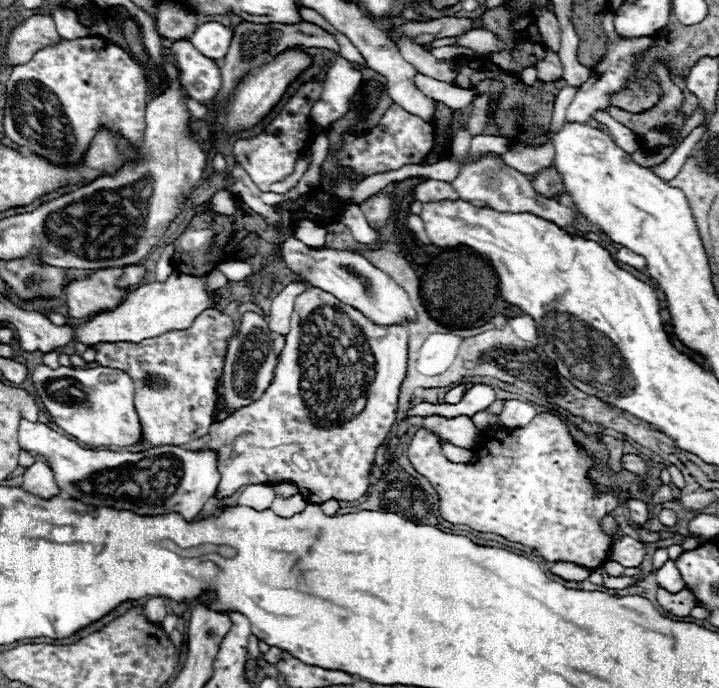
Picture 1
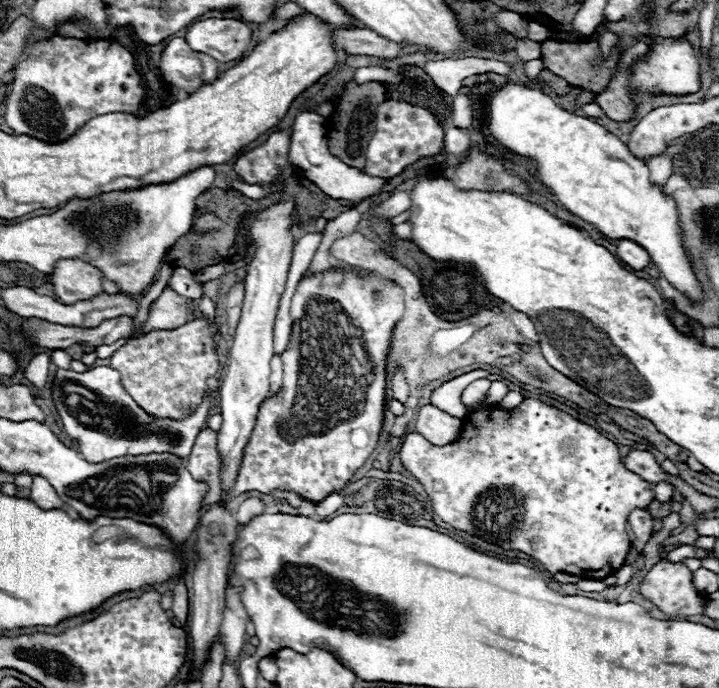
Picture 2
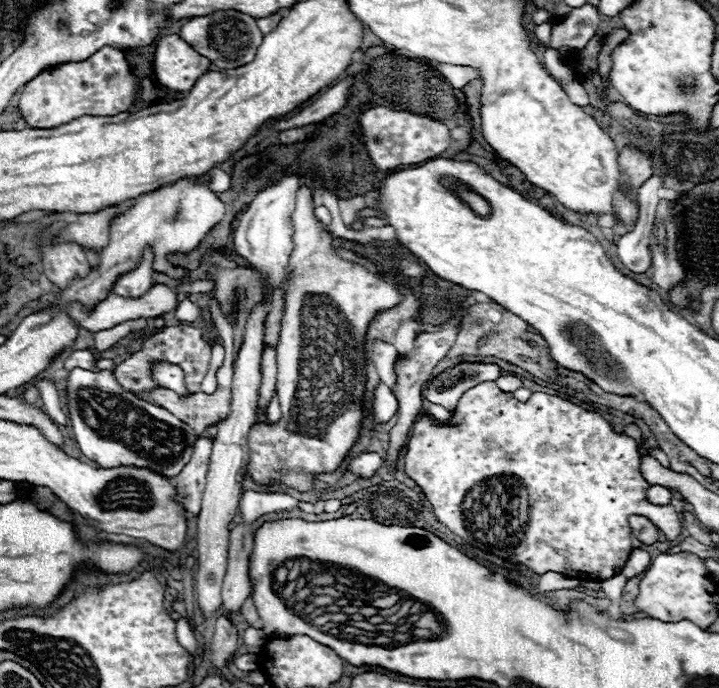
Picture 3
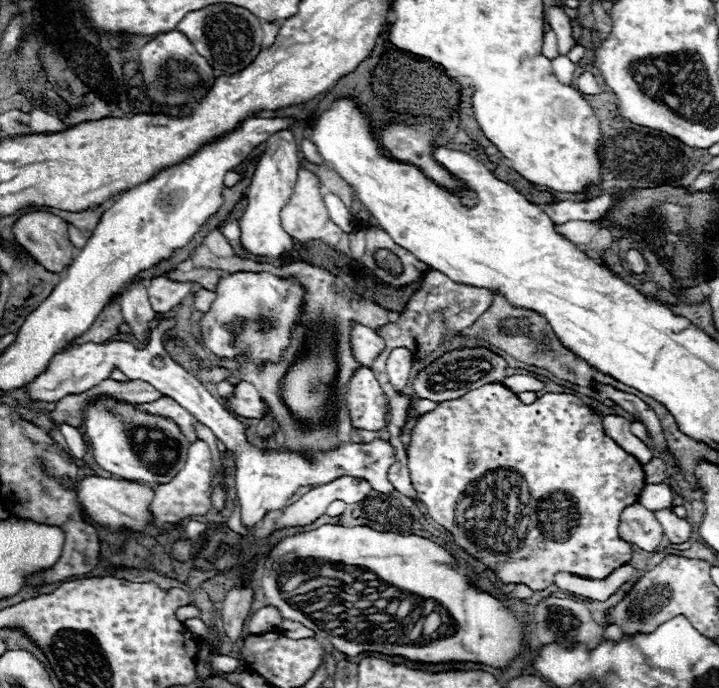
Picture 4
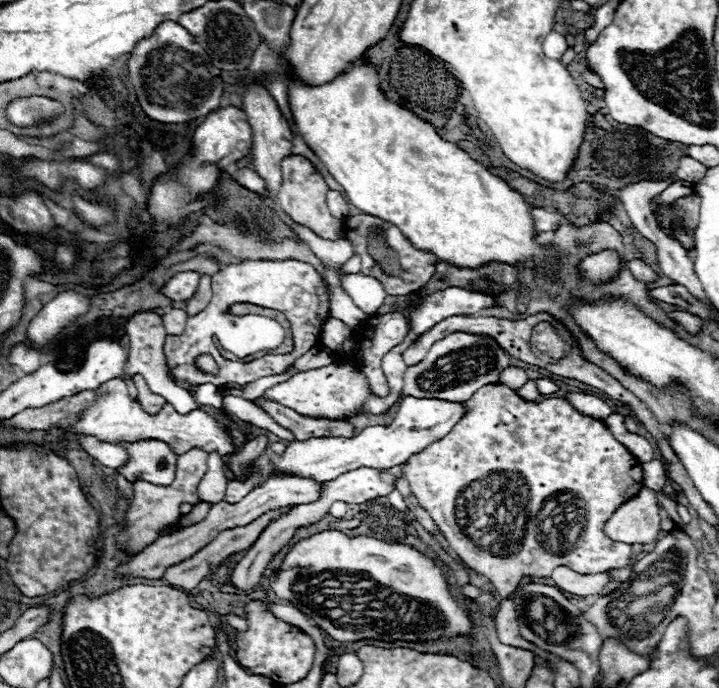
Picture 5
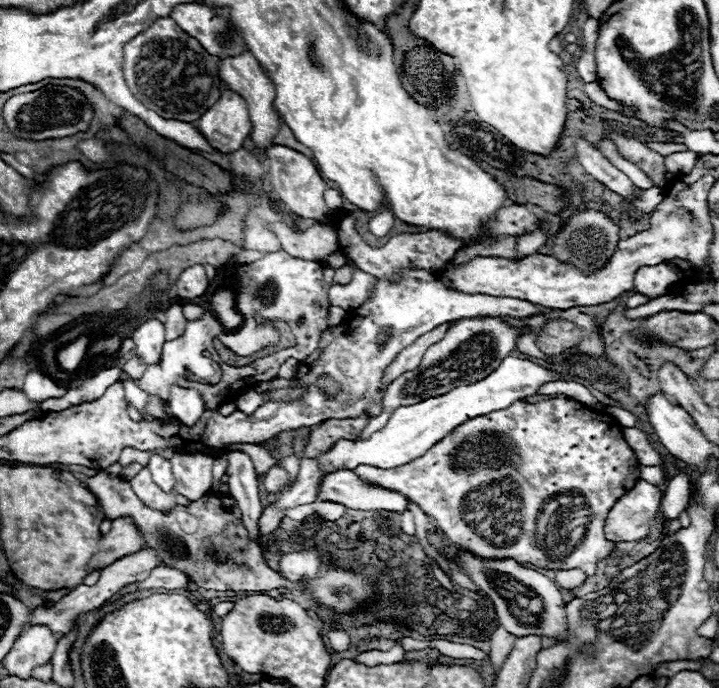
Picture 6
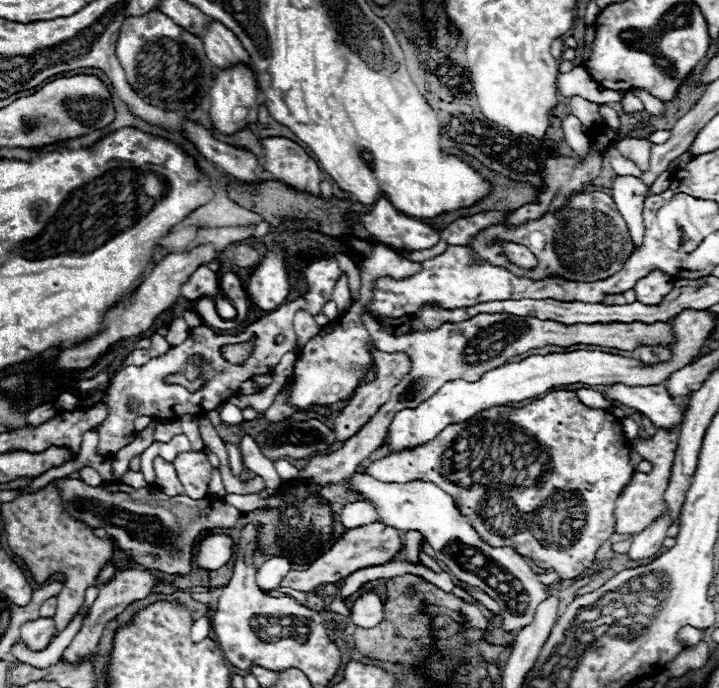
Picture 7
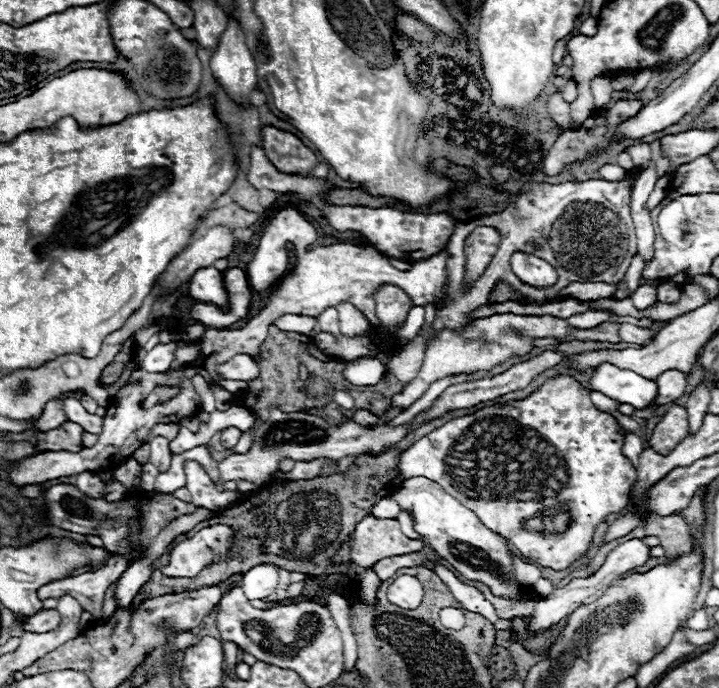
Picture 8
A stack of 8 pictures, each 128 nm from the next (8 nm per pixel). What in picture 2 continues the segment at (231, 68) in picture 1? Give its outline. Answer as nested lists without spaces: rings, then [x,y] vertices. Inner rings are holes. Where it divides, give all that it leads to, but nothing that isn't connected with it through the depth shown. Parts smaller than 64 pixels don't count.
[[[368,28],[352,30],[334,30],[334,44],[338,50],[348,50],[350,54],[366,54],[380,58],[394,58],[402,44],[394,44]]]

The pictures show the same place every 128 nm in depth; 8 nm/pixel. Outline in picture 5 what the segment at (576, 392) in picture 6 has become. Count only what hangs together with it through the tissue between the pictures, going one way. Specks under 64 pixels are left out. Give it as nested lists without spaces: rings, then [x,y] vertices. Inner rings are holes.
[[[534,380],[526,382],[526,384],[517,391],[517,394],[525,400],[530,400],[530,402],[534,402],[534,400],[540,396],[540,392],[538,392],[538,386],[536,386],[536,382],[534,382]]]

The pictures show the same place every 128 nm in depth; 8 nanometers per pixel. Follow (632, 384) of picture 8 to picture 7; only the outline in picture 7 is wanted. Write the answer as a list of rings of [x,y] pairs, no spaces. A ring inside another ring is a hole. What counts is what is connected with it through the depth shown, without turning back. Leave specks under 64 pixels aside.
[[[612,384],[612,386],[608,386],[606,398],[642,412],[658,428],[672,428],[674,424],[680,424],[684,418],[684,414],[678,410],[676,402],[668,396],[666,388],[660,384],[654,384],[654,386]]]

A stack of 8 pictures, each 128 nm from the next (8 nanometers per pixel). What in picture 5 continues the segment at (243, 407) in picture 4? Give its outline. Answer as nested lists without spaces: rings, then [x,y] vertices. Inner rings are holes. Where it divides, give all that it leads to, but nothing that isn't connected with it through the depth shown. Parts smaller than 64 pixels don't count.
[[[264,402],[260,408],[264,408],[280,426],[294,432],[296,440],[308,440],[308,438],[322,438],[322,436],[354,436],[354,424],[350,420],[322,420],[322,418],[310,418],[302,416],[292,408]]]

